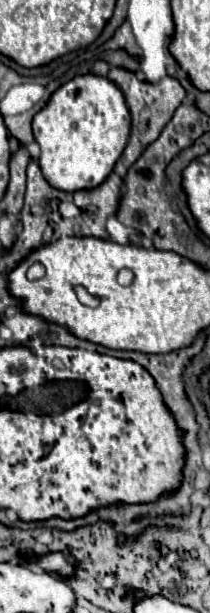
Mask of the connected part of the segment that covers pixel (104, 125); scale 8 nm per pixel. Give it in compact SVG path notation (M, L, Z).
M86 73L60 85L34 115L34 139L40 145L40 167L52 187L62 191L92 189L112 171L130 135L130 111L120 87L108 77Z

